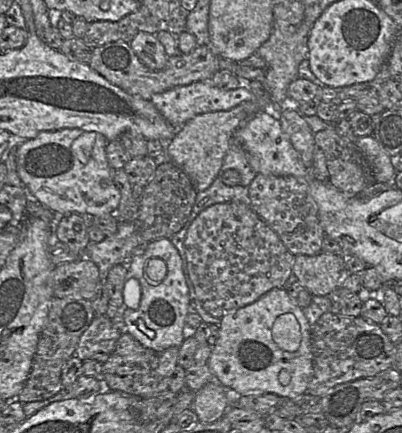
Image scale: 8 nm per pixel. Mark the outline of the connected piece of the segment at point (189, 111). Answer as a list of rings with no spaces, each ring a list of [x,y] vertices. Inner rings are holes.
[[[211,81],[193,82],[189,85],[177,86],[165,92],[152,96],[151,102],[165,118],[165,120],[175,129],[178,129],[190,119],[197,115],[216,112],[228,111],[242,102],[254,100],[254,94],[248,87],[241,86],[233,90],[224,90],[216,87]]]

